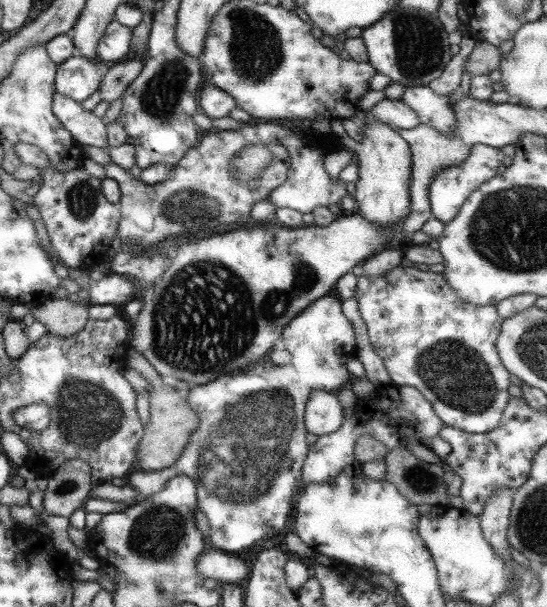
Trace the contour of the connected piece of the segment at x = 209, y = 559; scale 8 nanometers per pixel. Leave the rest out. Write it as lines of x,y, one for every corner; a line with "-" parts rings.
203,550
203,553
197,557
197,574
201,574
204,578
218,581
220,585
227,584
243,584
248,576
247,566
245,562
231,558
227,554
223,554
221,550

